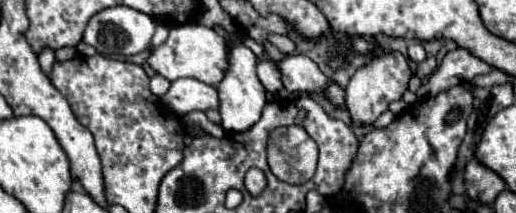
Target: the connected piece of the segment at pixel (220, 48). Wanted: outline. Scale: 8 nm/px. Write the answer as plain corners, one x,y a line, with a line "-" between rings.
197,21
181,23
169,31
169,37
163,45
151,49
147,63
169,81
175,81
181,77
193,77
207,85
217,85
223,79
223,73
227,69
227,45
219,33
215,33
209,27
203,27

